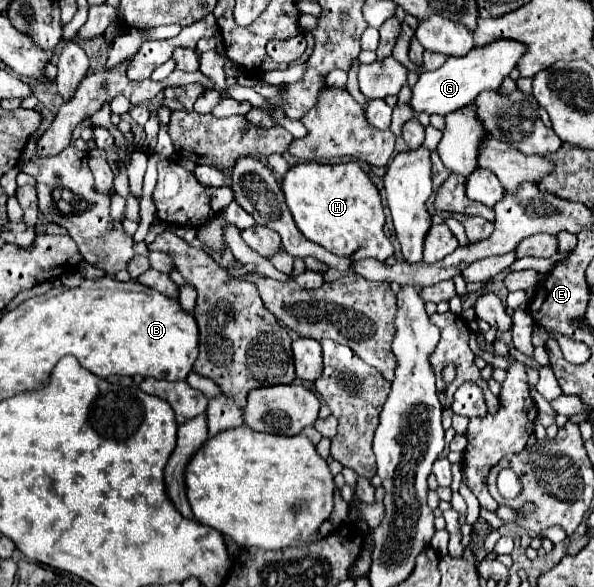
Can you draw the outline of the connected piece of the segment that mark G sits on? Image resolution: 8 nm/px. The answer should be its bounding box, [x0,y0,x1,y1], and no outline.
[409,39,525,115]

